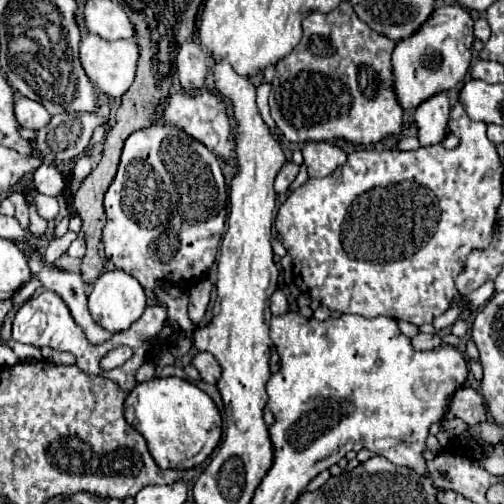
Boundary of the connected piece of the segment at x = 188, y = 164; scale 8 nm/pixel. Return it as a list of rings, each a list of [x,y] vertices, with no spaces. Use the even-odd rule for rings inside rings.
[[[168,123],[140,129],[124,141],[116,177],[104,195],[108,221],[102,231],[102,241],[106,247],[106,259],[116,269],[134,275],[146,291],[152,291],[160,281],[188,289],[206,277],[216,261],[218,245],[226,229],[226,201],[228,195],[220,163],[206,145],[200,145],[200,141],[188,137],[180,127]]]

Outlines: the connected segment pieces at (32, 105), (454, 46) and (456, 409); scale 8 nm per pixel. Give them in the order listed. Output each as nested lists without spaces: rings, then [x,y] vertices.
[[[20,97],[16,101],[16,119],[24,129],[42,129],[44,125],[48,125],[48,121],[52,119],[52,115],[44,109],[44,105],[40,105],[38,101],[32,101],[28,97]]]
[[[462,5],[436,7],[428,21],[408,39],[400,41],[392,53],[394,67],[394,87],[400,105],[404,107],[404,119],[408,121],[408,111],[426,101],[428,97],[452,89],[464,79],[470,67],[470,47],[474,41],[474,21]]]
[[[460,387],[454,393],[454,397],[450,401],[450,411],[456,417],[460,417],[468,427],[488,419],[484,397],[476,389],[470,389],[470,387]]]

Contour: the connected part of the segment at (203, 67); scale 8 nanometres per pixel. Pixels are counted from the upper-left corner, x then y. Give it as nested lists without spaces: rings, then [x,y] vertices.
[[[194,39],[186,41],[180,47],[176,67],[178,67],[180,87],[184,93],[196,93],[198,89],[204,87],[206,73],[208,73],[208,57],[200,49],[198,41],[194,41]]]

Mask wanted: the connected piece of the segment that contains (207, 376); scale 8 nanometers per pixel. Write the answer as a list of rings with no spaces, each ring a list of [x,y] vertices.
[[[200,351],[192,359],[192,365],[198,369],[202,381],[206,381],[210,385],[216,385],[218,383],[218,379],[220,379],[220,363],[216,361],[216,357],[212,357],[212,353]]]

